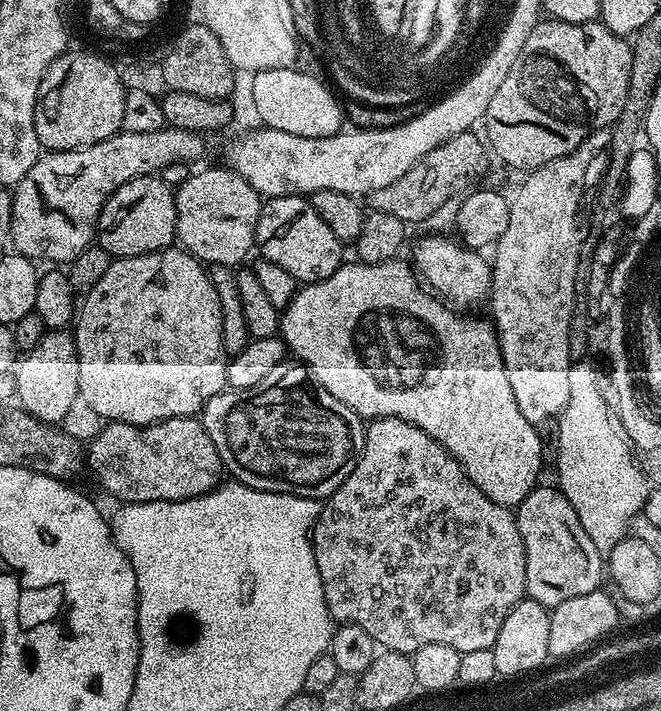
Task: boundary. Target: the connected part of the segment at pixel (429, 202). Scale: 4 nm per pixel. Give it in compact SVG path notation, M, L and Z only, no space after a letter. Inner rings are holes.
M472 130L463 132L442 142L442 146L430 150L430 154L426 154L418 163L410 166L410 170L406 170L406 174L402 174L398 182L390 182L390 186L367 197L367 207L373 212L394 214L394 218L403 220L408 226L423 225L436 213L438 206L457 195L456 188L483 174L484 167L488 164L489 153L486 151L485 141L479 135L476 137L476 134Z

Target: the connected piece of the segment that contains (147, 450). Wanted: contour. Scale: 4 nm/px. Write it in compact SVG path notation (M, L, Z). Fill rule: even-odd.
M183 416L182 418L166 418L157 424L117 424L108 422L103 425L104 429L97 434L92 440L92 445L86 448L86 468L89 473L91 471L96 475L96 480L109 492L112 496L117 496L117 501L126 504L141 504L142 502L154 502L155 500L185 500L186 498L194 498L201 496L207 492L211 492L217 484L221 483L222 477L225 475L224 464L220 461L218 450L214 446L214 442L210 442L210 434L206 434L204 425L200 423L196 416Z

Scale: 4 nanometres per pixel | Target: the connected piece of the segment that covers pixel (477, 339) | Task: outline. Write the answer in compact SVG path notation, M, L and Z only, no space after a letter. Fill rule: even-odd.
M397 258L377 264L348 263L341 263L339 270L330 274L330 278L313 284L304 284L297 291L295 298L282 310L279 335L287 351L291 355L293 352L301 360L297 361L307 369L315 383L330 394L334 394L338 402L346 402L346 406L350 406L350 410L354 410L365 421L402 418L402 422L410 422L424 430L426 434L430 434L434 442L438 442L462 465L470 482L474 482L474 486L478 486L478 490L482 490L486 498L498 502L503 508L515 509L516 505L526 498L526 494L530 494L538 487L539 480L536 479L540 476L540 468L543 469L546 463L542 458L542 442L536 433L536 425L522 418L522 410L518 410L518 402L514 402L514 390L510 390L510 378L506 378L506 366L502 362L495 327L487 319L475 320L472 314L458 314L457 309L433 295L416 275L407 259Z

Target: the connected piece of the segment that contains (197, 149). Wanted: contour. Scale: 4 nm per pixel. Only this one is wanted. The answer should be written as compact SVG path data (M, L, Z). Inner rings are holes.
M162 127L154 130L150 134L134 134L133 132L118 131L110 138L106 138L102 142L94 142L85 148L75 148L69 152L49 152L45 151L34 162L34 166L30 166L30 170L26 174L26 178L22 178L14 186L12 192L12 238L10 241L11 247L15 249L19 255L27 256L33 262L40 262L40 259L45 256L48 260L57 260L57 265L67 265L74 258L78 258L78 254L82 254L82 250L86 250L93 243L96 235L96 223L102 214L104 204L107 202L114 190L118 190L118 186L122 186L126 182L130 182L136 176L151 176L153 174L163 173L164 169L173 166L188 166L191 165L191 160L196 160L204 152L205 137L198 132L191 132L190 130L182 130L181 128Z

